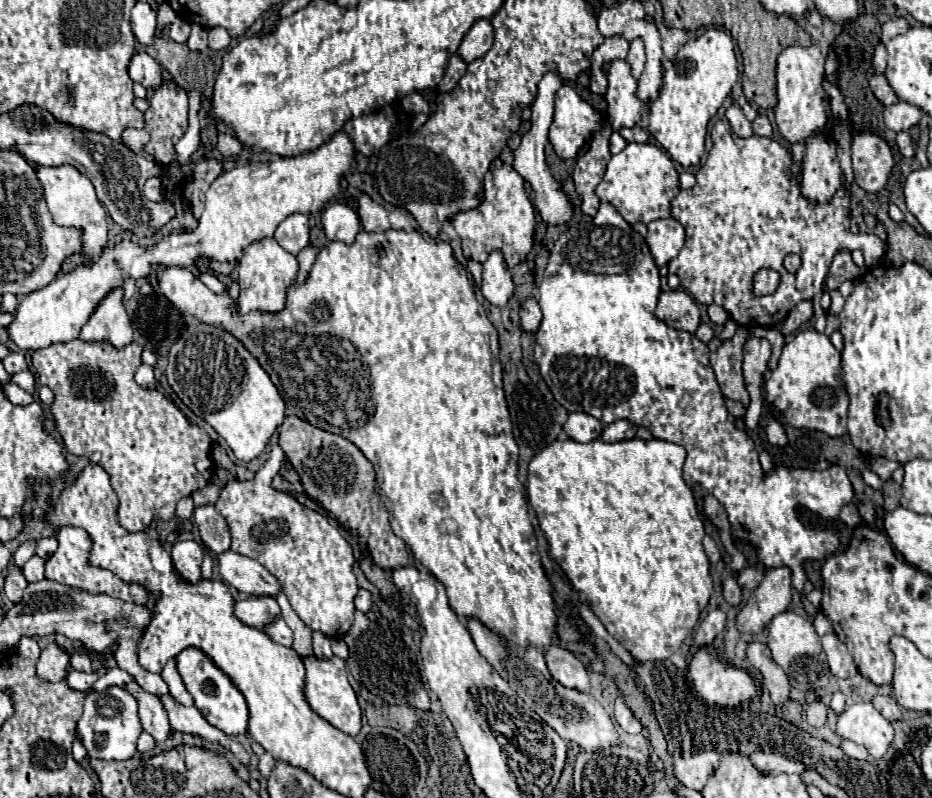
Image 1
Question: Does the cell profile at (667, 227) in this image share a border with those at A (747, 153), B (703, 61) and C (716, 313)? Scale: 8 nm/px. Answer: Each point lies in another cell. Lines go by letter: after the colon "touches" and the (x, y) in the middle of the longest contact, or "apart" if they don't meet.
A: touches (684, 237)
B: apart
C: apart

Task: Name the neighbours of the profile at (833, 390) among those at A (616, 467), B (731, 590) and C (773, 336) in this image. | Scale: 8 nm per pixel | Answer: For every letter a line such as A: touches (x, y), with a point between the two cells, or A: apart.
A: apart
B: apart
C: touches (778, 359)

